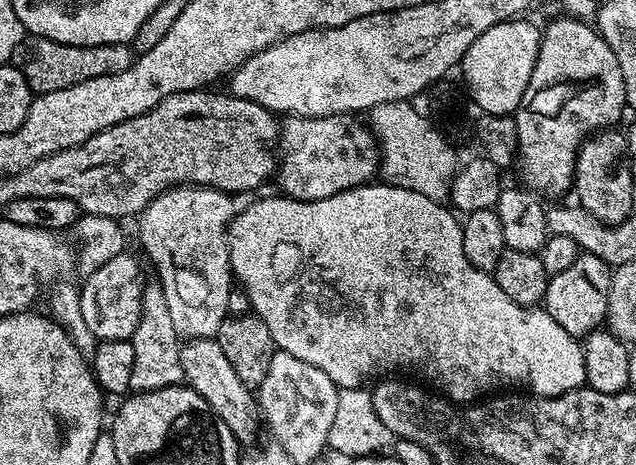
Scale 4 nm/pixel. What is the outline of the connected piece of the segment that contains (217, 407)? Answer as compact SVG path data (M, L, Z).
M201 338L186 341L180 347L179 361L187 387L197 390L197 394L201 394L201 398L209 402L213 414L217 414L217 418L221 418L221 422L225 422L225 426L233 430L236 440L245 444L247 442L246 445L249 446L254 445L259 426L261 430L256 393L248 388L245 382L241 382L241 378L237 378L229 358L225 358L225 353L221 351L218 339Z

